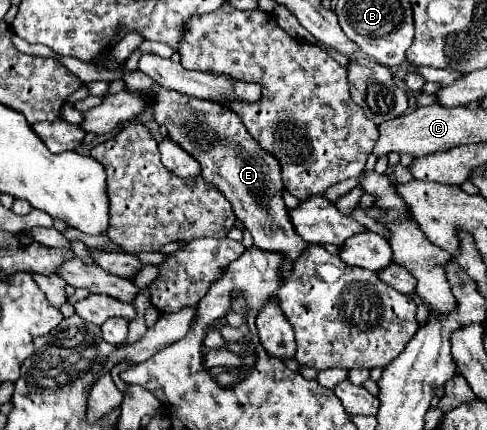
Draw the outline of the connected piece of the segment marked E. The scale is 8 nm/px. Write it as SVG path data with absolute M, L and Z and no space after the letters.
M139 70L125 73L123 77L125 85L129 91L153 91L157 95L153 109L155 109L155 121L159 125L165 125L169 131L169 139L173 139L175 143L181 145L181 149L185 149L193 159L197 159L197 163L201 165L201 175L205 181L213 183L223 195L225 199L233 205L233 211L237 215L239 221L243 221L245 229L253 235L255 247L263 249L263 251L277 251L283 253L287 261L293 261L295 257L299 257L299 253L307 247L307 243L297 235L291 219L289 219L289 209L283 201L283 177L281 177L281 167L277 163L275 155L269 155L269 151L261 151L261 145L249 135L249 131L245 131L245 125L241 123L241 117L231 111L231 107L225 107L221 103L213 103L213 101L203 101L203 99L195 99L189 95L181 95L177 91L159 87L157 83L153 83L151 79Z

